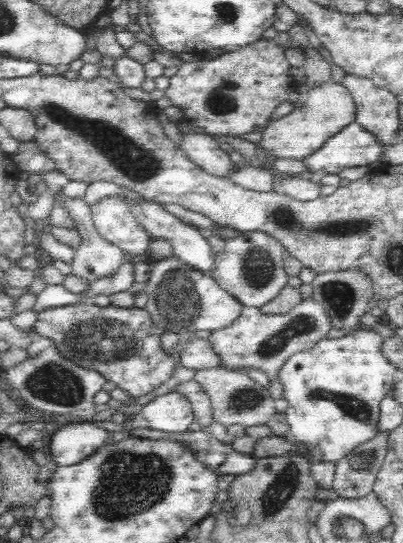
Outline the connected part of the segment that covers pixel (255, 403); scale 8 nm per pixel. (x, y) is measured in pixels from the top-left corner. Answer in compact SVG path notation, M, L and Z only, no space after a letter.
M221 367L207 368L197 371L193 380L201 384L209 396L215 422L226 428L240 425L247 430L255 426L267 425L267 422L277 414L274 399L270 396L268 388L263 388L239 370L233 371Z

